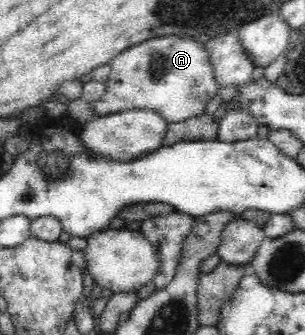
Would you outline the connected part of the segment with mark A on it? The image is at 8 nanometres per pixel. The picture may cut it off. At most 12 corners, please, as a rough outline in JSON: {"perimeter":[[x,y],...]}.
{"perimeter":[[162,36],[115,57],[91,119],[204,113],[217,85],[204,44]]}

